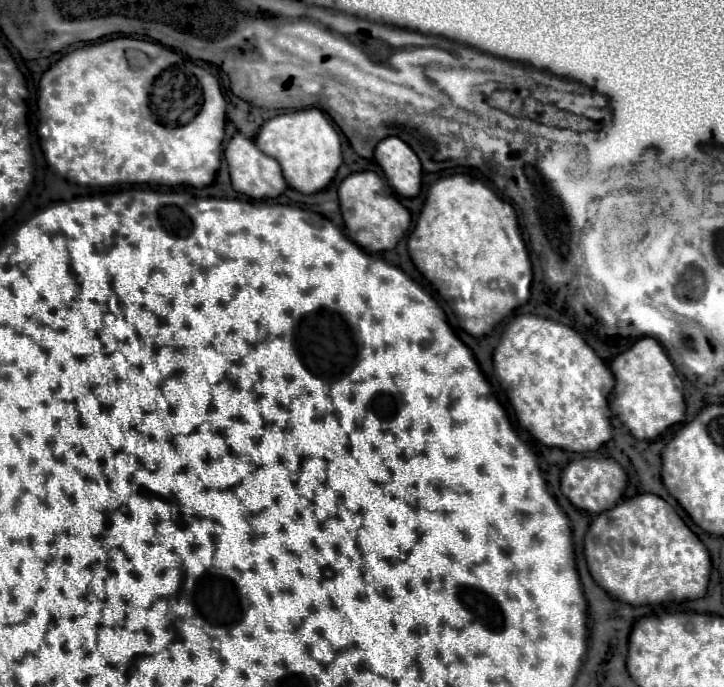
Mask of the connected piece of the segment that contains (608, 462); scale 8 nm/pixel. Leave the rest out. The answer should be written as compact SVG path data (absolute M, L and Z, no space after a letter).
M584 457L578 461L572 461L562 471L562 493L570 499L572 505L576 505L582 511L588 513L602 513L606 509L612 509L626 487L626 473L614 459L596 459L596 457Z

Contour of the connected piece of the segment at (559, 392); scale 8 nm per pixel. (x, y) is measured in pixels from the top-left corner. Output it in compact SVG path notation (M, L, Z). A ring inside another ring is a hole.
M516 315L494 351L494 373L516 411L518 423L540 443L588 453L610 441L608 395L614 377L574 329L538 315Z

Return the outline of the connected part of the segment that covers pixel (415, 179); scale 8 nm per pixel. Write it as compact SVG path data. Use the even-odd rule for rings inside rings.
M386 137L376 145L376 163L382 167L388 183L396 189L398 195L402 197L416 197L420 191L420 181L422 181L422 165L416 153L398 137Z

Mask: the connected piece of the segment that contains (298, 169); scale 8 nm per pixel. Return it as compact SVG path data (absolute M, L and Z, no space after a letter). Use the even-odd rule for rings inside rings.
M302 109L268 119L256 135L256 145L262 153L280 163L286 183L306 195L322 191L342 165L340 137L320 109Z

